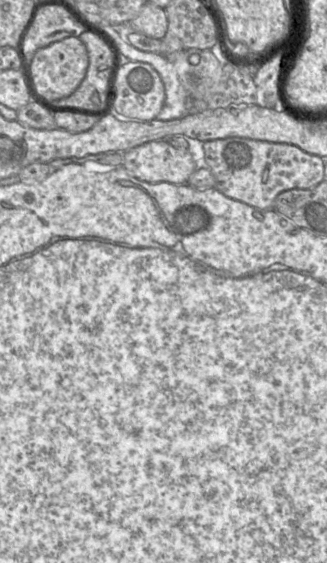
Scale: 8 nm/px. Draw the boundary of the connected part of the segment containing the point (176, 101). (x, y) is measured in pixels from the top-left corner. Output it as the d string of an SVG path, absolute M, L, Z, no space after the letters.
M104 23L95 24L103 29L107 37L119 48L125 60L150 64L160 75L165 87L165 101L156 119L168 121L187 115L187 91L180 82L175 67L165 55L138 50L129 44L117 30Z

